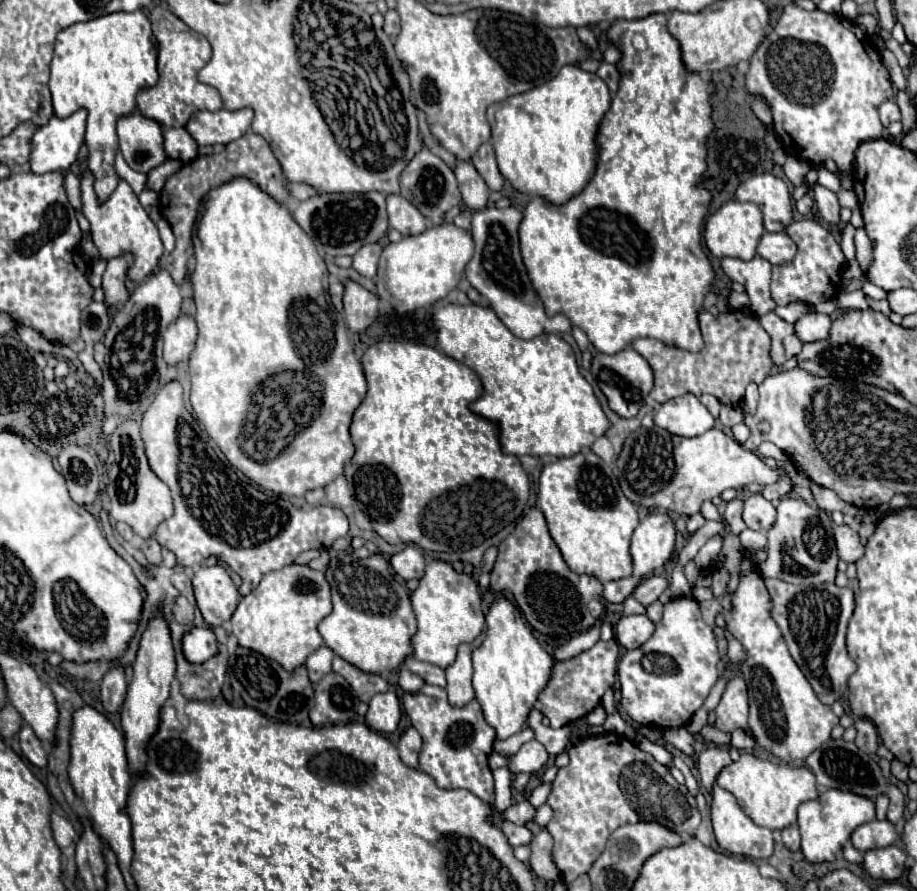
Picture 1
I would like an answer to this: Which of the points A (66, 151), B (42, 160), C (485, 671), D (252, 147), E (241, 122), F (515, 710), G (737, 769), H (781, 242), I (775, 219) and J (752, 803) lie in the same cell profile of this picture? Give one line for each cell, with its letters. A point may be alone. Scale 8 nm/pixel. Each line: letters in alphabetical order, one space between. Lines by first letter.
A B
C F
D
E
G J
H
I

